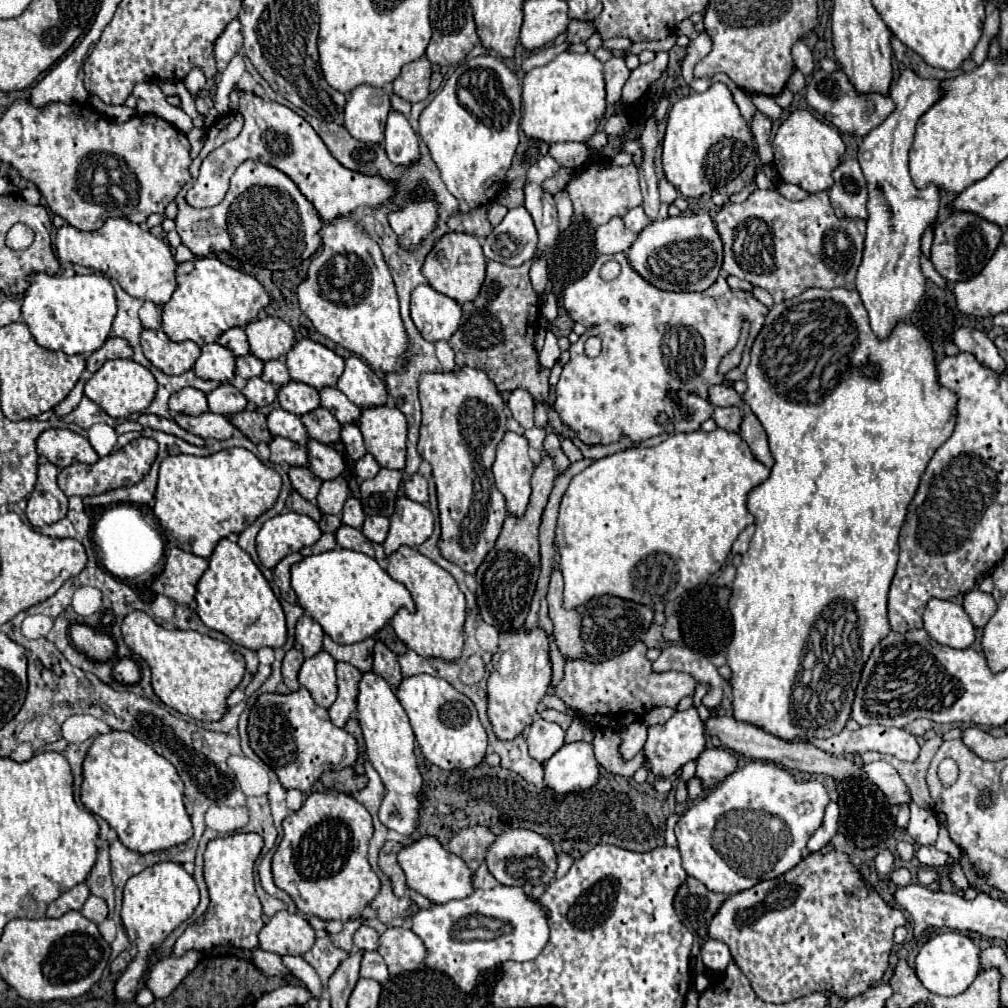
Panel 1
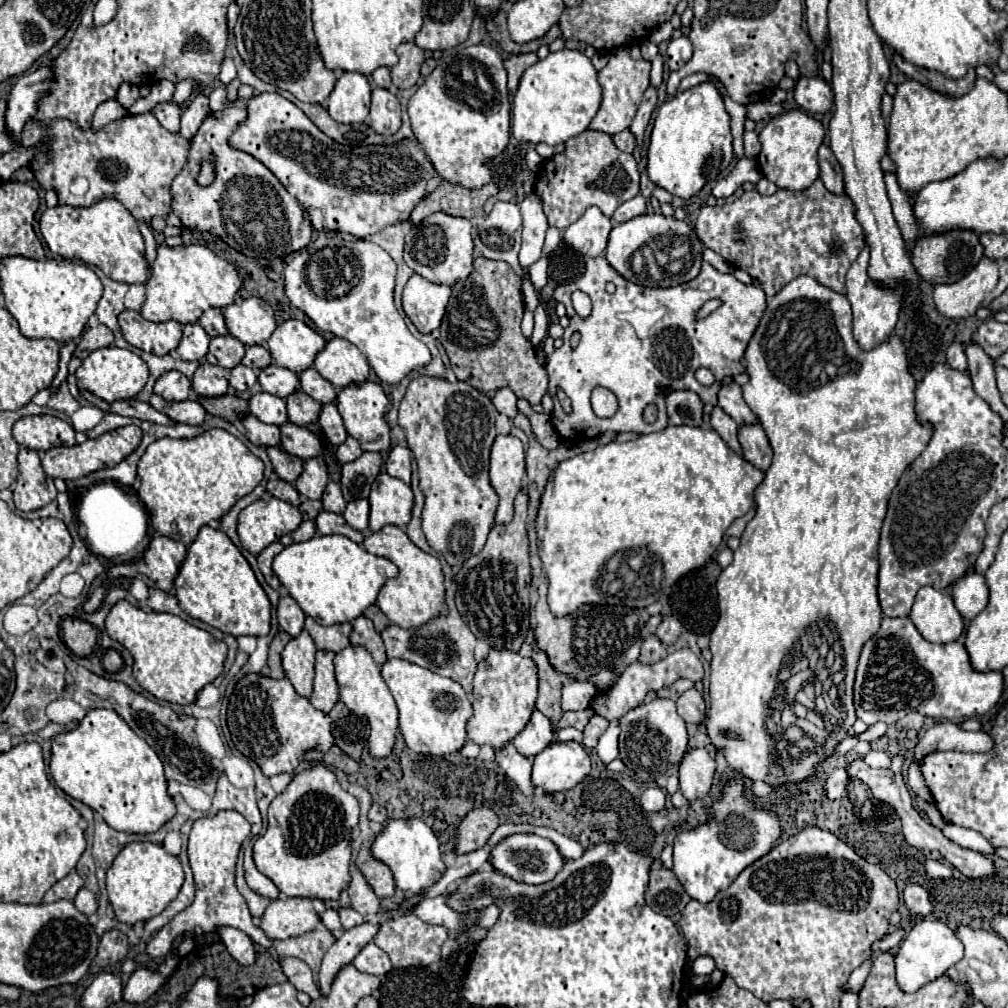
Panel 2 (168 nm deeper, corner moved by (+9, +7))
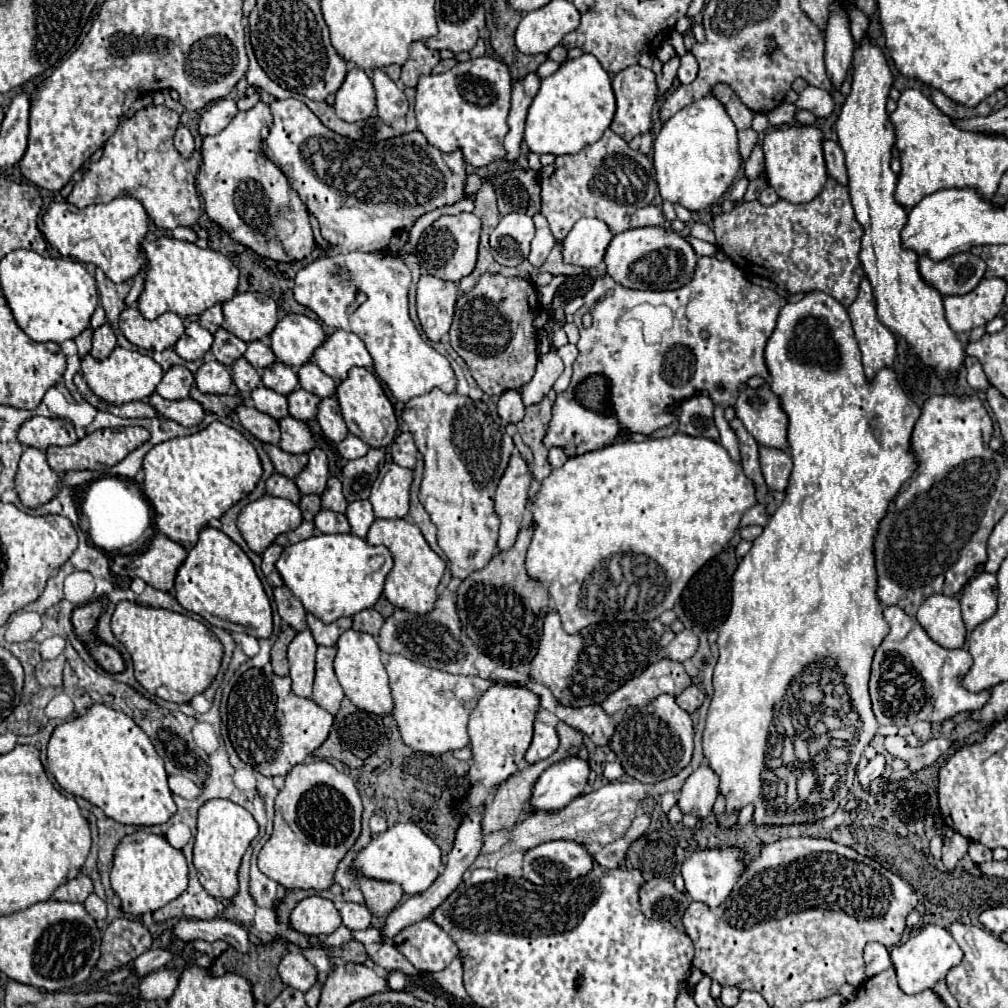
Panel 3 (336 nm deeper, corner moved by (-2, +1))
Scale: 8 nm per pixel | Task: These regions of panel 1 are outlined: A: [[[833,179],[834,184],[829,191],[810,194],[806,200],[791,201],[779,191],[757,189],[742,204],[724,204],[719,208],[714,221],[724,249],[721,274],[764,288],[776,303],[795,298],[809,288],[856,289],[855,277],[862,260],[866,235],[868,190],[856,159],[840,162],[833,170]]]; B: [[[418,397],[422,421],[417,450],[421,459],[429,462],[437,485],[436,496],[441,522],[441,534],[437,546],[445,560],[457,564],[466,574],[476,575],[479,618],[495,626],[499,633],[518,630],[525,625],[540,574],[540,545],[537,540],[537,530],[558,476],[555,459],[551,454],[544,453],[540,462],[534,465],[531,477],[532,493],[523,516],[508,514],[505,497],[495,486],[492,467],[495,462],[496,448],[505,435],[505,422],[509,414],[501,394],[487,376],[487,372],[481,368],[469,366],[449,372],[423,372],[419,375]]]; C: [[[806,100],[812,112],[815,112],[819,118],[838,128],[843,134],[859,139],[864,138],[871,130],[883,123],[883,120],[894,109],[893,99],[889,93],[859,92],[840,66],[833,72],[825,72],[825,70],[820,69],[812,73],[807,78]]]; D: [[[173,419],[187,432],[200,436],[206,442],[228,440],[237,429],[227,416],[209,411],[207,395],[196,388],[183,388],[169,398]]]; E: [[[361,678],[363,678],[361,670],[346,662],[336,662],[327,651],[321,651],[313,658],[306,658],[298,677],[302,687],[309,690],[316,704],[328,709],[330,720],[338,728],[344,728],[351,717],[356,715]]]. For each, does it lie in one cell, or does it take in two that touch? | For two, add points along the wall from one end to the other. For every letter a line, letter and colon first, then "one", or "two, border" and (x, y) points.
A: two, border (828, 191), (830, 206), (838, 217), (865, 221)
B: two, border (508, 514), (502, 522), (500, 531), (491, 549), (476, 569), (476, 574)
C: one
D: two, border (209, 412), (205, 411), (199, 415), (177, 413), (173, 416)
E: two, border (336, 662), (337, 694), (333, 703), (327, 708)

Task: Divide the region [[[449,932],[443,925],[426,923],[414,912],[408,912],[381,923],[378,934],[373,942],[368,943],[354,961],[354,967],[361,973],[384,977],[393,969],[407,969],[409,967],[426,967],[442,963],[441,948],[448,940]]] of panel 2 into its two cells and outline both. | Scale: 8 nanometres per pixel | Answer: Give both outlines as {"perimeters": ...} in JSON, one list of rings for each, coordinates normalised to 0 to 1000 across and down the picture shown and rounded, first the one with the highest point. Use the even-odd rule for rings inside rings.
{"perimeters":[[[[405,905],[378,916],[375,927],[370,936],[373,936],[387,949],[391,961],[404,961],[406,959],[423,959],[438,955],[438,940],[444,933],[445,925],[439,918],[423,916],[411,905]]],[[[367,935],[349,953],[358,965],[381,969],[390,962],[387,949],[373,936]]]]}

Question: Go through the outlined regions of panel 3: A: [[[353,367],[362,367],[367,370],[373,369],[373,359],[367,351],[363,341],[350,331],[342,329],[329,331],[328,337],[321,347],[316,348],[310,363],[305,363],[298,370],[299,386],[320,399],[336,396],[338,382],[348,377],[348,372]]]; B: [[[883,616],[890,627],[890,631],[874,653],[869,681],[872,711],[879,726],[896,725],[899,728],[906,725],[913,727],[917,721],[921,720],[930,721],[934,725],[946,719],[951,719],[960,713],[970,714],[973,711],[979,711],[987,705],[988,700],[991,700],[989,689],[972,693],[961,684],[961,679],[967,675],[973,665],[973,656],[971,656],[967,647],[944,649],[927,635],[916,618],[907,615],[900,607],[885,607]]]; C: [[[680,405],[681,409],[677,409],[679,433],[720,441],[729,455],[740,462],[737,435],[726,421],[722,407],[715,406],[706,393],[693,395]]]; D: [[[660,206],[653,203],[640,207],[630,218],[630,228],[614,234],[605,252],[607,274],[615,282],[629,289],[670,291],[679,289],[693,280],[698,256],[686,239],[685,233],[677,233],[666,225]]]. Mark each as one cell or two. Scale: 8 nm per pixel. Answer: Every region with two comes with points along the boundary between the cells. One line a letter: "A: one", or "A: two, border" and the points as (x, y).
A: two, border (311, 362), (314, 362), (337, 382)
B: one
C: two, border (716, 406), (713, 410), (713, 421), (719, 435), (719, 440)
D: two, border (665, 225), (647, 226), (630, 228)

